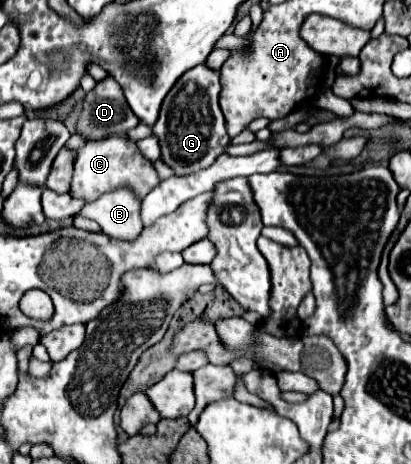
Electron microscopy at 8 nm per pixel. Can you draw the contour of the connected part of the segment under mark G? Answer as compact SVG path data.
M206 63L196 65L184 73L170 89L162 103L160 117L152 131L160 139L162 161L170 165L176 175L186 175L210 167L218 155L224 153L230 137L226 133L224 115L218 105L220 97L220 71L210 69Z

